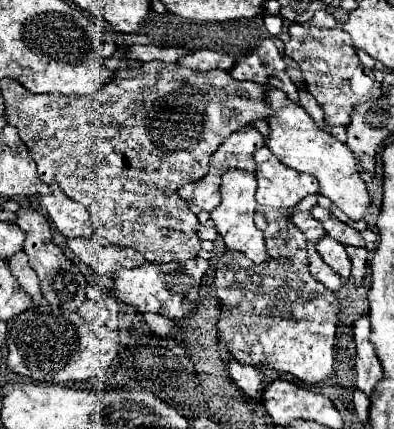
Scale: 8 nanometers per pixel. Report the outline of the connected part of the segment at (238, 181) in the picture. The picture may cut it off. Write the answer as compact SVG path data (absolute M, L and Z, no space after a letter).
M238 168L226 170L222 174L222 184L220 184L222 202L210 216L216 224L218 234L222 234L222 238L230 250L240 250L246 254L246 258L260 264L268 258L268 254L266 254L266 244L264 244L264 232L254 224L254 210L256 210L254 192L256 192L256 176L254 174L242 172Z

